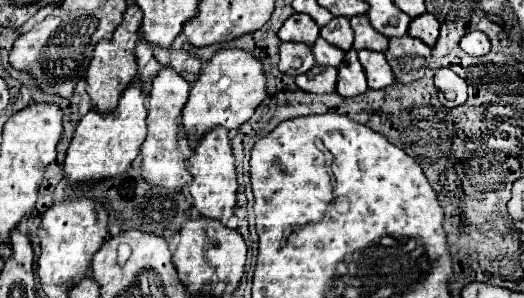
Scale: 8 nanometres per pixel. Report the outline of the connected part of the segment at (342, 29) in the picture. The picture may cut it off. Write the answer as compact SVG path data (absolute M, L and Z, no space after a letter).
M347 16L333 18L327 26L321 28L321 38L325 38L327 42L335 44L341 50L349 50L353 44L353 28L349 26L349 18Z

